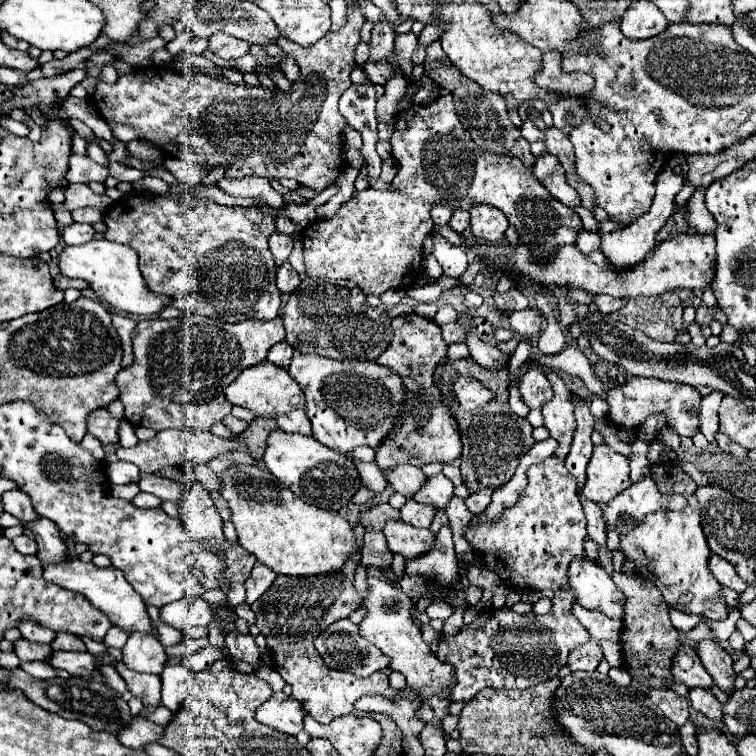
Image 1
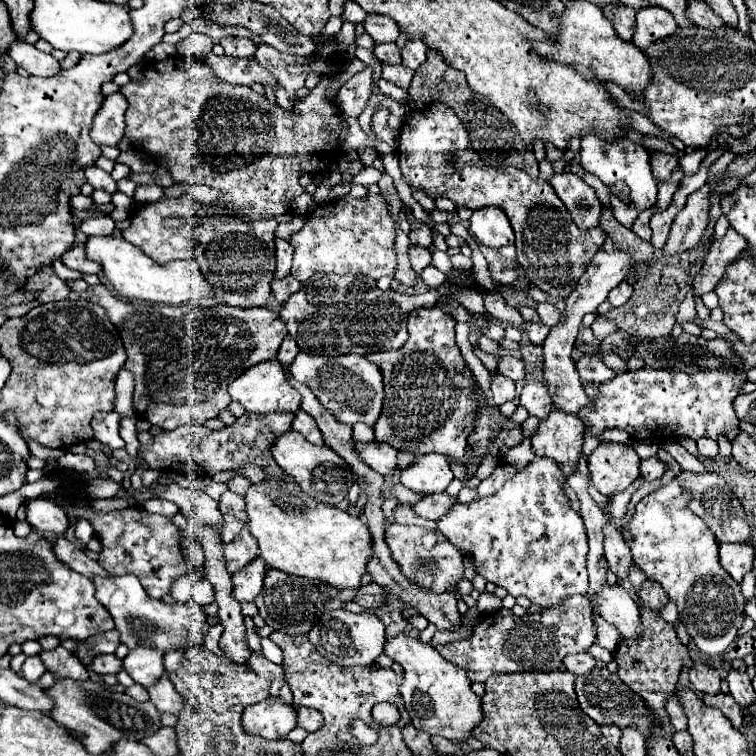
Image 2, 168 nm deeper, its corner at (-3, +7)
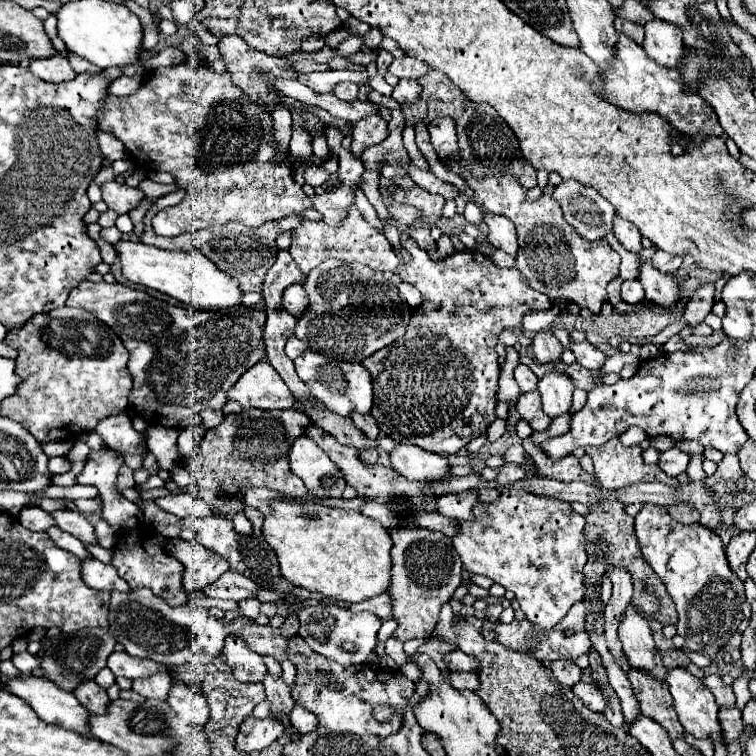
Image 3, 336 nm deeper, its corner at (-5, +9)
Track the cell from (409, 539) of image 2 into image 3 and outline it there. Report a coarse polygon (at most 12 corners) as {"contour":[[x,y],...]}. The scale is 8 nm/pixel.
{"contour":[[390,532],[392,638],[428,638],[462,582],[452,540]]}

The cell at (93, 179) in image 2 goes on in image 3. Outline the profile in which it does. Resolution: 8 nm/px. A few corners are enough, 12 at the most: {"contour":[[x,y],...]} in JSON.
{"contour":[[102,184],[102,200],[114,212],[128,214],[140,204],[140,188]]}

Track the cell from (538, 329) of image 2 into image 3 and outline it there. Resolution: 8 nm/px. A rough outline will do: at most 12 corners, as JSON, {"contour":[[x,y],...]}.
{"contour":[[550,330],[534,334],[534,358],[558,362],[564,348]]}

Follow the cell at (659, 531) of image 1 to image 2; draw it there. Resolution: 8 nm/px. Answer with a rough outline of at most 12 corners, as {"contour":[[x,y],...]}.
{"contour":[[678,478],[642,498],[632,562],[708,656],[746,598]]}

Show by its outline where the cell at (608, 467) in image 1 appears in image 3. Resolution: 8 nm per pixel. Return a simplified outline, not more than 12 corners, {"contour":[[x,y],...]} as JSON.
{"contour":[[618,438],[586,446],[602,488],[680,482],[642,460],[640,446]]}

